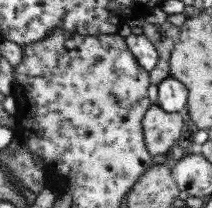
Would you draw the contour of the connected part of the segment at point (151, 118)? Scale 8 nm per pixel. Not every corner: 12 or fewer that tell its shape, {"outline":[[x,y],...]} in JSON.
{"outline":[[150,104],[141,118],[146,150],[167,158],[182,116]]}

